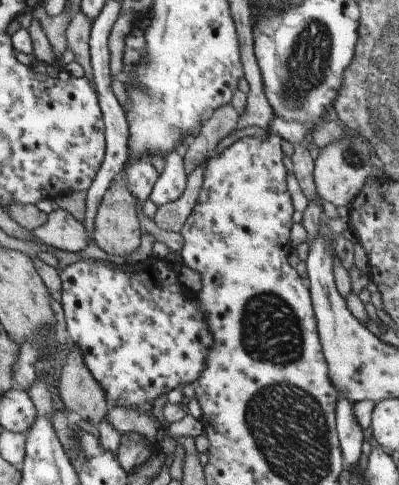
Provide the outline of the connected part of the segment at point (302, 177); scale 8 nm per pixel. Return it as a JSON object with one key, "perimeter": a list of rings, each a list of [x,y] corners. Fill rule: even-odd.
{"perimeter":[[[294,143],[294,153],[292,153],[292,171],[308,201],[316,201],[323,205],[325,202],[316,191],[314,181],[314,160],[304,145]]]}

